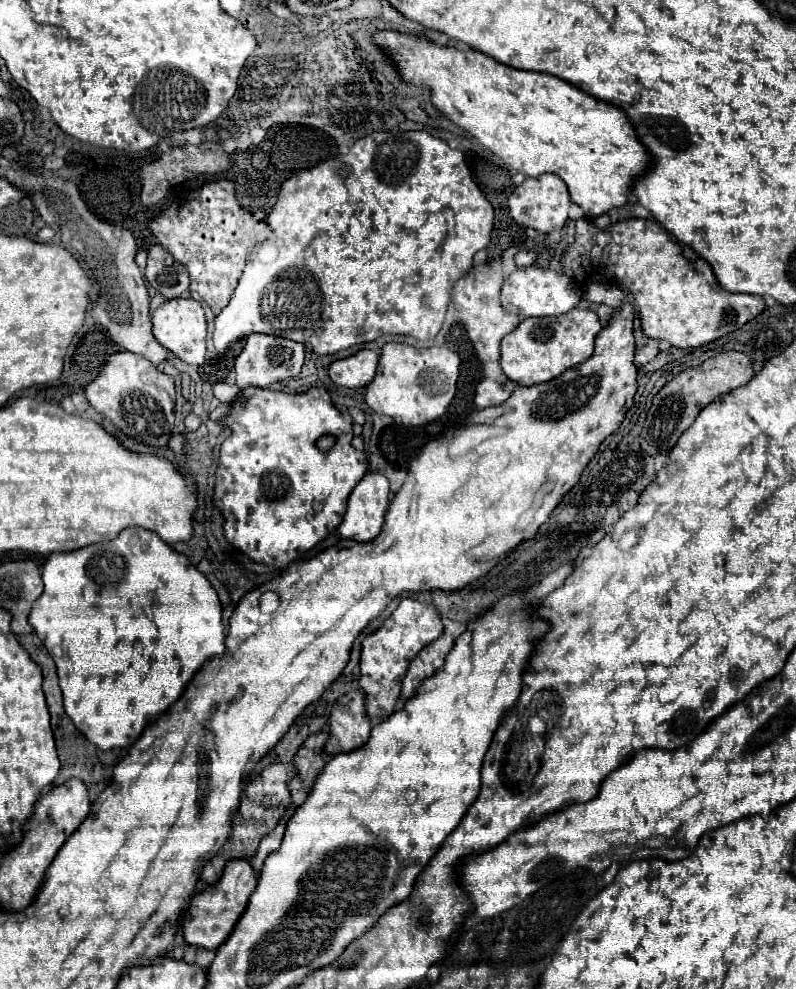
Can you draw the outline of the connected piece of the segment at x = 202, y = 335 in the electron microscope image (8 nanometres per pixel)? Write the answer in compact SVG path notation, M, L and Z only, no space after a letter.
M176 297L158 305L152 313L152 331L162 347L180 357L186 365L200 367L206 353L206 317L202 305L192 297Z

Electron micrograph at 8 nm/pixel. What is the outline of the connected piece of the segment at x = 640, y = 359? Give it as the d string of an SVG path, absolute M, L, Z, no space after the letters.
M638 319L634 321L634 337L636 337L636 355L634 355L636 365L644 365L644 363L652 361L658 353L658 341L650 339L642 333L642 329L638 325Z

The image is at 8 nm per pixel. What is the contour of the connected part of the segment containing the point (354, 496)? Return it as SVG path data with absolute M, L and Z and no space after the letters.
M374 471L366 473L348 497L348 511L342 525L338 527L338 535L342 539L354 541L374 539L384 525L388 505L390 505L388 479Z

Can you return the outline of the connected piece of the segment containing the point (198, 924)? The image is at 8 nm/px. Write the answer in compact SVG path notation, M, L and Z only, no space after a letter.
M248 859L228 861L220 881L216 885L210 885L206 891L198 893L192 899L192 903L188 907L188 915L184 919L184 937L186 937L186 941L194 947L218 949L226 941L232 927L236 925L240 913L246 909L248 897L252 895L256 881L258 881L258 873L254 871L254 867L250 865Z

